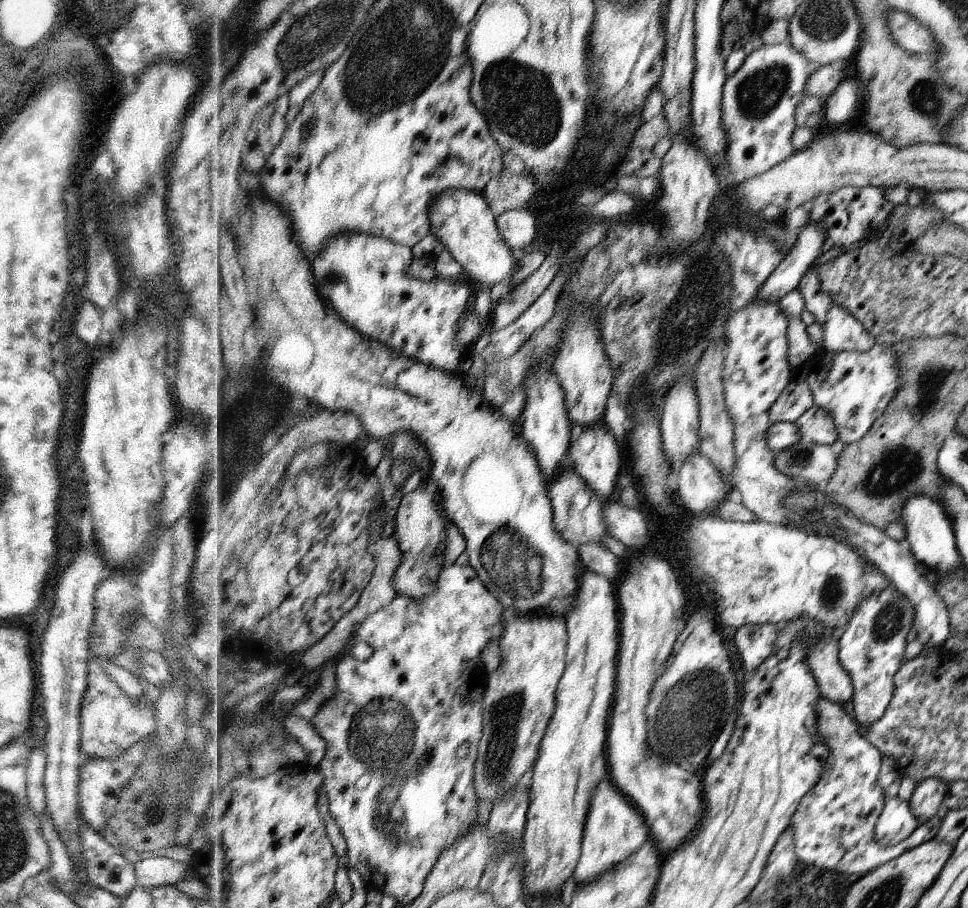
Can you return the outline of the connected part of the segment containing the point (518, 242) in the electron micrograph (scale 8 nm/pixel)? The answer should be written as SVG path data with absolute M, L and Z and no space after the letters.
M526 207L504 211L497 221L503 239L511 248L527 250L536 238L536 219Z

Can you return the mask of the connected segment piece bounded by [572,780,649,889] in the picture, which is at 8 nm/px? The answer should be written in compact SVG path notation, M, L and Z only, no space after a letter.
M608 780L598 785L596 794L592 797L590 812L584 827L581 855L572 880L576 889L579 885L583 887L604 873L609 873L648 842L645 820L642 820L636 811L635 806L626 800L621 792L614 790Z

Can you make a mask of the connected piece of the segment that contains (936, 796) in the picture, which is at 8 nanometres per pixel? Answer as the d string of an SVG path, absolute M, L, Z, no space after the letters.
M932 777L924 779L922 784L916 784L909 805L919 825L941 813L941 802L946 796L947 785L943 780Z

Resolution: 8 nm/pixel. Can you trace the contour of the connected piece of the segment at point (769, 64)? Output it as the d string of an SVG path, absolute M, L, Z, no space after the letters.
M787 40L777 45L763 44L727 77L722 97L723 125L733 154L728 156L728 170L716 172L722 190L770 171L794 152L794 110L807 92L808 72L808 59Z

